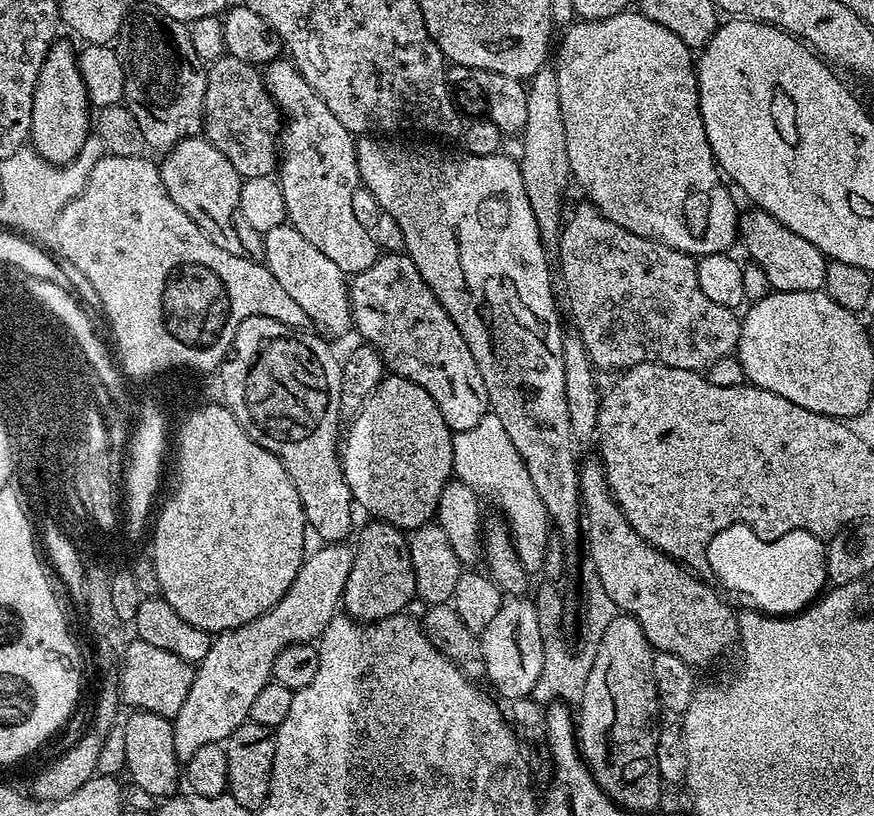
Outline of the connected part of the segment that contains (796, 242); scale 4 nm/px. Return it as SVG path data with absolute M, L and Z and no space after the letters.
M753 207L739 217L738 236L744 240L744 248L748 251L747 259L751 263L762 266L766 278L770 278L770 286L777 292L819 292L823 289L828 260L806 238L794 234L794 230L786 230L778 218L766 214L761 208Z

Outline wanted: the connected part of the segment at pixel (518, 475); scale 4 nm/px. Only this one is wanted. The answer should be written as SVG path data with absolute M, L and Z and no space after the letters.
M494 415L483 416L478 426L470 426L470 430L462 430L452 437L452 471L455 479L466 482L470 490L474 490L482 498L493 500L499 511L508 522L516 542L516 553L522 566L530 574L543 569L546 542L550 535L550 521L546 506L542 506L542 498L538 498L538 490L534 490L534 482L526 470L526 462L522 462L522 454L514 450L514 442L510 442L510 434L506 434L506 426Z

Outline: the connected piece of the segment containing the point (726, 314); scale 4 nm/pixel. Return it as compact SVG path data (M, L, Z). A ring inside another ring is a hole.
M591 202L583 203L578 205L573 212L571 209L570 215L563 225L558 255L560 255L560 272L564 275L564 288L568 291L569 302L572 303L572 320L576 323L573 324L574 330L582 338L593 365L597 369L616 368L615 370L623 370L632 368L635 364L654 362L655 364L665 364L671 368L700 372L709 368L718 358L733 355L736 351L736 343L740 341L741 317L733 309L718 306L718 302L710 302L710 298L706 298L706 294L702 294L702 286L698 286L697 257L687 256L684 252L675 252L670 246L659 244L656 240L642 238L638 234L618 226L618 222L610 222L610 218L606 218L600 213Z

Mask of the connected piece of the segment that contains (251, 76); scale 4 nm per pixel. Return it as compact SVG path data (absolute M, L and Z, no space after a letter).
M227 54L208 64L202 135L226 154L230 166L244 180L272 176L277 171L281 131L282 113L272 101L257 65Z

